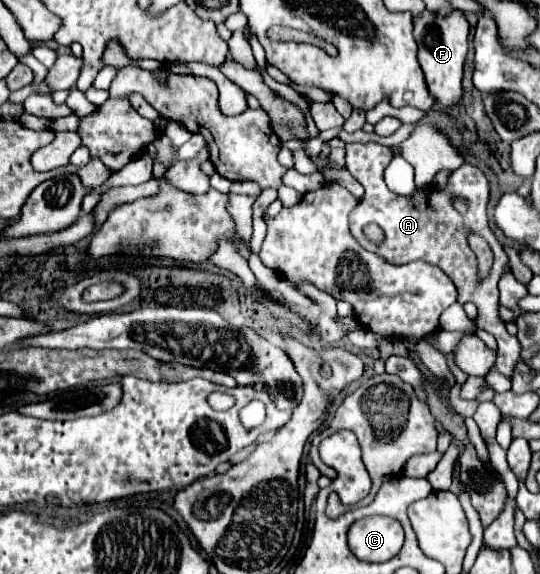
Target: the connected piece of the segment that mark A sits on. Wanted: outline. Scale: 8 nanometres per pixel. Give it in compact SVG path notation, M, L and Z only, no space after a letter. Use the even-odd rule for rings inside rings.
M374 142L346 144L346 168L364 186L364 196L360 204L348 216L352 236L360 242L360 246L364 246L364 250L380 254L386 262L392 262L394 266L402 266L412 260L424 260L442 268L458 290L458 302L460 304L474 302L478 306L478 320L476 320L478 328L490 332L498 342L496 370L506 378L512 378L516 362L520 362L520 346L518 346L518 338L510 336L504 328L504 322L498 318L498 280L504 272L504 266L508 264L508 256L504 254L502 244L496 240L494 232L488 226L486 204L488 204L490 186L484 172L472 164L462 164L458 170L452 172L446 190L436 190L428 186L428 188L418 188L412 196L396 196L384 186L384 170L390 164L390 160L392 160L392 152L388 146L374 144ZM450 196L466 198L470 202L468 212L458 214L452 208L452 202L448 200ZM372 222L378 224L386 234L384 244L380 246L370 244L362 234L364 226ZM468 234L482 236L494 252L494 264L488 276L484 278L478 276L478 258L468 246Z

